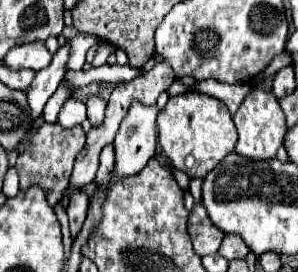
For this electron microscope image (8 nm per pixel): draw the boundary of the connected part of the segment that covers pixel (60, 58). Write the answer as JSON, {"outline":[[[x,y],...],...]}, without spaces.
{"outline":[[[69,44],[59,48],[53,56],[53,62],[43,68],[43,70],[37,70],[35,72],[35,78],[31,82],[31,86],[27,88],[27,102],[29,102],[29,108],[31,108],[31,128],[37,124],[37,120],[41,118],[43,114],[43,108],[47,104],[47,100],[53,96],[53,92],[57,90],[59,82],[63,80],[65,76],[65,64],[67,64],[67,56],[69,56]]]}

